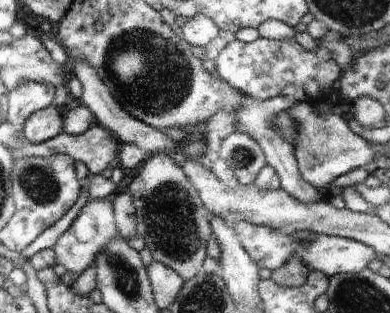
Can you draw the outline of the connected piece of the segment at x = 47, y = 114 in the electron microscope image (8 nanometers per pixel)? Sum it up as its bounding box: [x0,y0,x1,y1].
[22,104,63,143]

